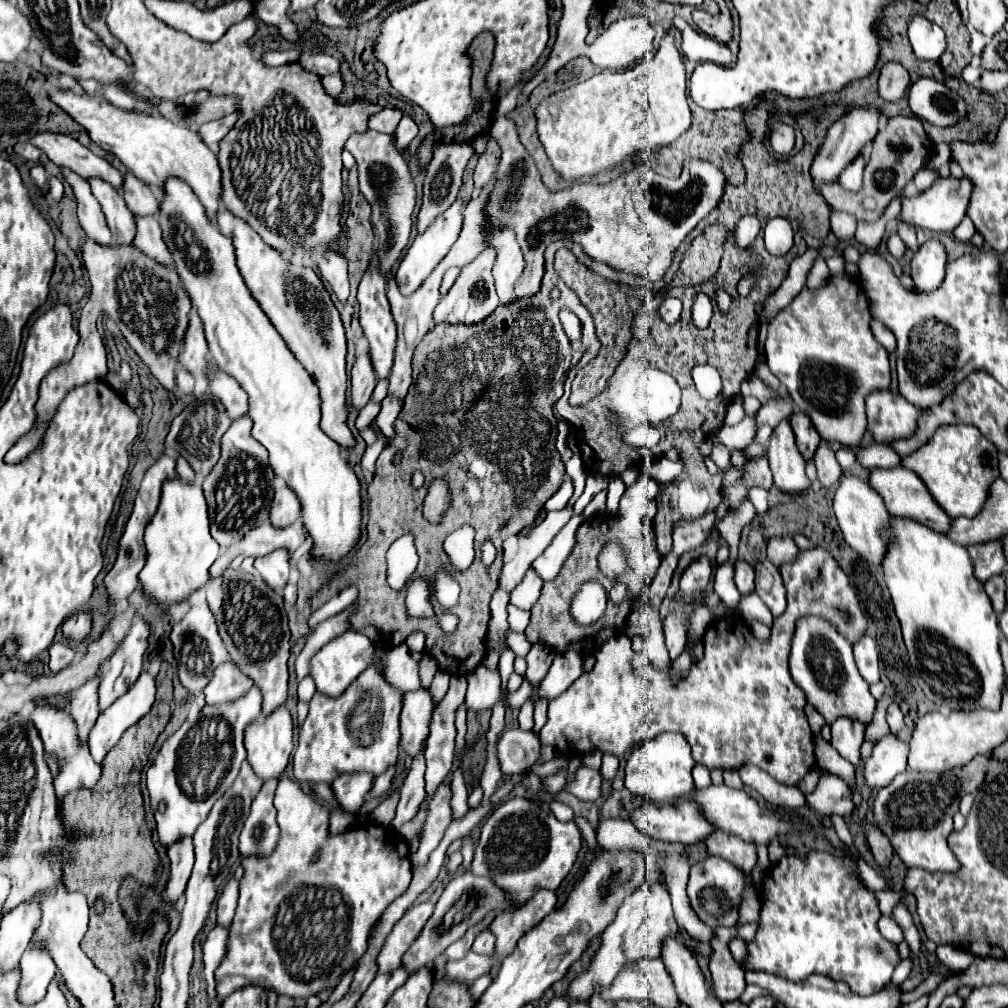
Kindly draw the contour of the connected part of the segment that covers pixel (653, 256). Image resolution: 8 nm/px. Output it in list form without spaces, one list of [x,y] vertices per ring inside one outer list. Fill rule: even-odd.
[[[516,88],[514,92],[506,92],[506,96],[496,106],[496,120],[492,124],[490,136],[496,138],[498,144],[502,146],[502,160],[500,160],[500,166],[496,172],[498,182],[496,182],[496,188],[492,192],[490,204],[486,208],[492,224],[500,224],[500,222],[512,224],[512,228],[518,236],[518,244],[524,252],[526,268],[524,268],[520,280],[516,282],[516,296],[518,298],[530,298],[530,296],[534,296],[534,292],[540,290],[542,276],[544,276],[544,250],[554,240],[572,240],[572,242],[580,244],[582,250],[592,260],[608,264],[614,270],[642,276],[648,282],[664,280],[664,274],[668,272],[668,268],[674,262],[676,248],[688,238],[688,234],[698,226],[698,222],[704,220],[720,204],[720,200],[724,196],[724,186],[726,186],[722,172],[710,162],[690,160],[684,164],[682,176],[676,180],[670,180],[670,178],[658,176],[650,168],[650,164],[644,162],[606,186],[574,184],[572,188],[566,188],[562,192],[550,192],[542,184],[532,156],[524,150],[522,142],[518,140],[516,124],[510,118],[506,118],[506,114],[516,108],[518,94],[520,94],[520,88]]]

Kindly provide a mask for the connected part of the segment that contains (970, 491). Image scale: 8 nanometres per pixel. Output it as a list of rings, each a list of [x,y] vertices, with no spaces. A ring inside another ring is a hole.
[[[952,424],[938,428],[926,446],[904,456],[902,466],[914,470],[926,482],[934,500],[938,500],[952,518],[976,516],[988,500],[990,484],[998,478],[998,450],[980,434],[978,428]]]

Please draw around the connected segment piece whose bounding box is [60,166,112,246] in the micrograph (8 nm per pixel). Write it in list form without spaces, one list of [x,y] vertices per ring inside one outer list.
[[[60,166],[60,174],[70,184],[72,192],[74,192],[74,198],[78,204],[78,220],[80,220],[80,226],[86,232],[86,236],[90,240],[96,240],[98,244],[104,244],[104,246],[112,244],[110,228],[106,226],[106,220],[104,220],[98,200],[90,192],[90,184],[66,166]]]

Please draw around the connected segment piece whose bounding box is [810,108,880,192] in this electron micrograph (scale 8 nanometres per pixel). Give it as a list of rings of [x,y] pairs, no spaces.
[[[854,108],[844,118],[836,120],[828,128],[828,134],[810,168],[810,176],[812,176],[812,184],[814,184],[816,192],[820,192],[820,188],[824,184],[838,182],[840,174],[862,154],[866,144],[870,144],[874,140],[876,132],[878,132],[878,118],[880,118],[880,112],[876,108]]]

